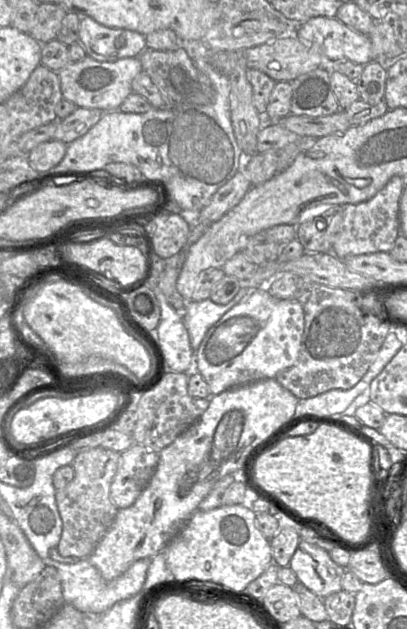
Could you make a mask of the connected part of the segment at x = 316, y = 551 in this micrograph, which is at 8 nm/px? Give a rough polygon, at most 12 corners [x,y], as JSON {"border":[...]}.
{"border":[[301,540],[289,567],[321,599],[342,590],[345,569]]}

